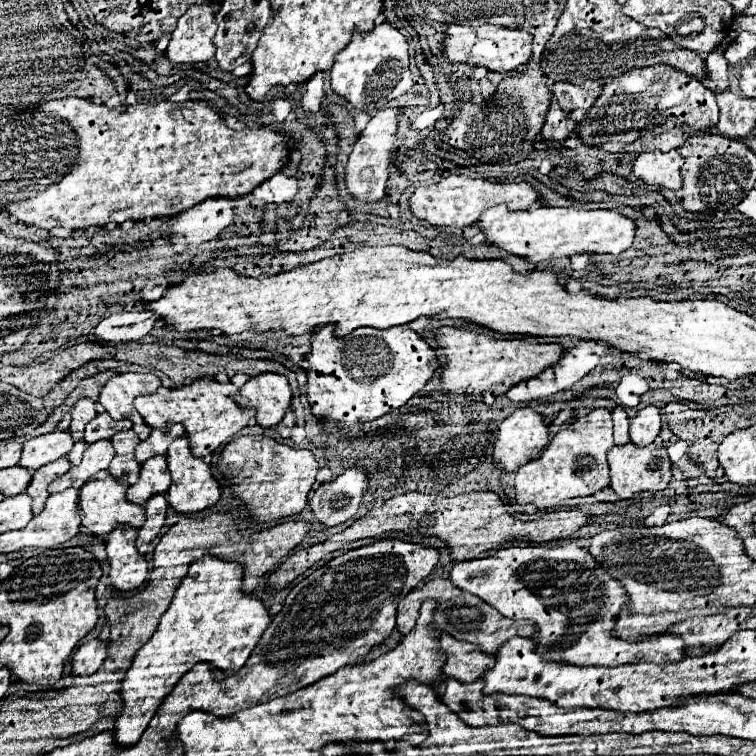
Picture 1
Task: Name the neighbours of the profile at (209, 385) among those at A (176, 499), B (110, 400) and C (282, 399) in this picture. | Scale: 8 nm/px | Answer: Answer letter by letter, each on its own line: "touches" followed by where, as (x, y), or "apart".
A: touches (190, 450)
B: touches (139, 413)
C: touches (253, 410)

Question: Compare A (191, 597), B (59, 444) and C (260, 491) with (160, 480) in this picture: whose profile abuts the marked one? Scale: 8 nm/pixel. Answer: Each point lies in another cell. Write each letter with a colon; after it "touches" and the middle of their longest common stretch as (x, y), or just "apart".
A: apart
B: apart
C: apart

